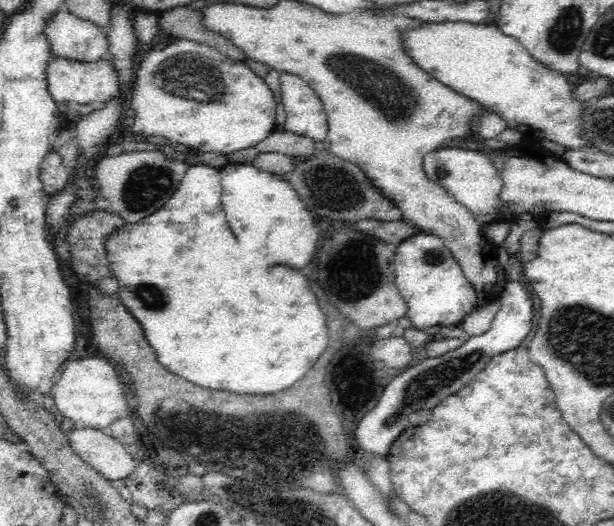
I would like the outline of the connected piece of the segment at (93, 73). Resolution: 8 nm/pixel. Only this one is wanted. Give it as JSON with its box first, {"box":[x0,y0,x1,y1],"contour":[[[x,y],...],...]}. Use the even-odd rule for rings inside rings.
{"box":[46,58,118,108],"contour":[[[53,58],[46,70],[48,89],[54,101],[63,108],[83,103],[108,101],[112,95],[118,93],[118,74],[110,60],[100,58],[92,63],[82,63],[64,59]]]}

